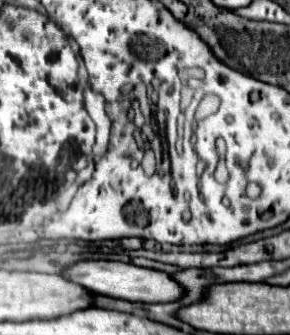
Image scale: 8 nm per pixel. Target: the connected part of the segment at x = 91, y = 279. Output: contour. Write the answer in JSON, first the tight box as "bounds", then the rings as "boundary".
{"bounds":[64,260,184,304],"boundary":[[[112,260],[78,262],[74,266],[68,266],[64,270],[64,276],[68,280],[92,290],[94,294],[122,298],[122,300],[130,300],[130,302],[160,304],[160,302],[176,302],[184,296],[184,288],[180,288],[180,284],[166,272],[158,272],[152,268],[140,268],[140,266],[124,264],[124,262],[112,262]]]}

